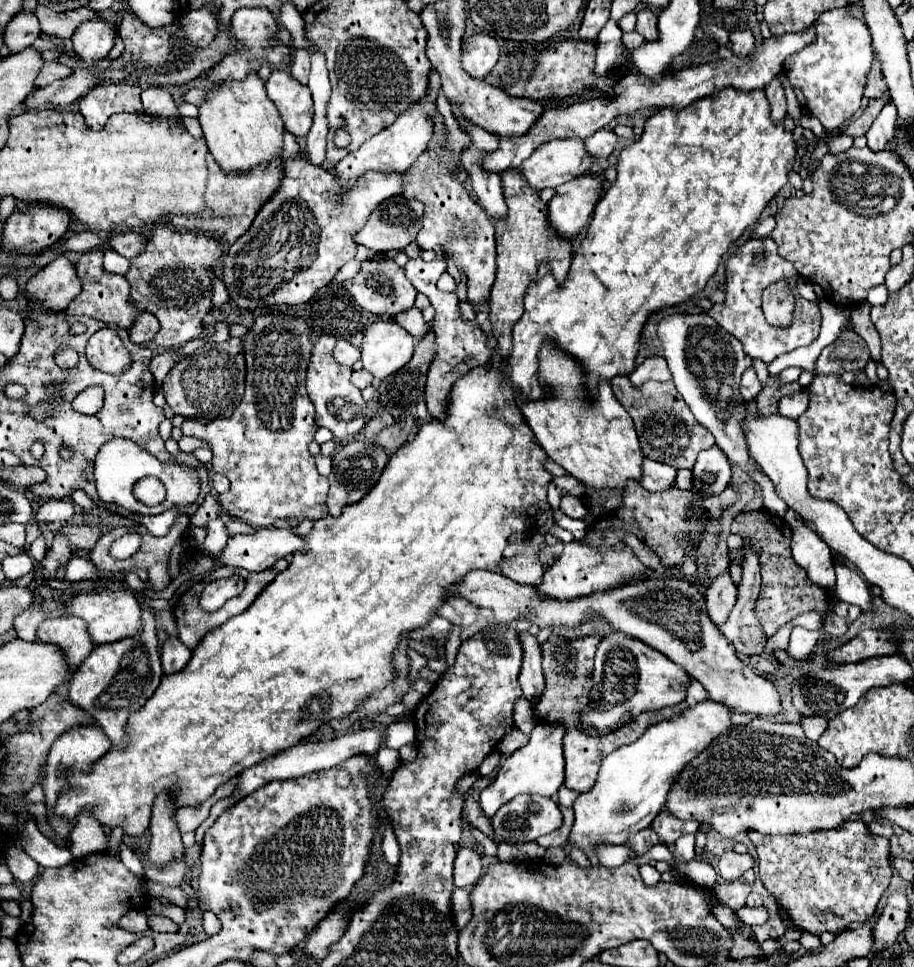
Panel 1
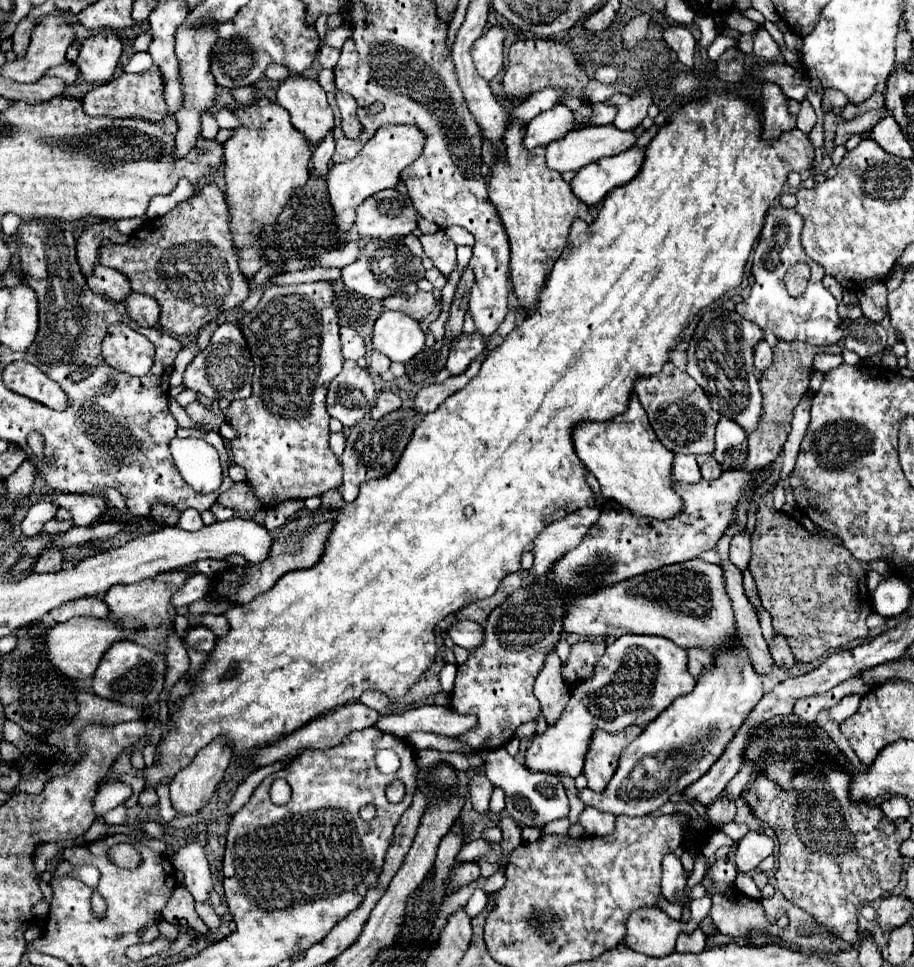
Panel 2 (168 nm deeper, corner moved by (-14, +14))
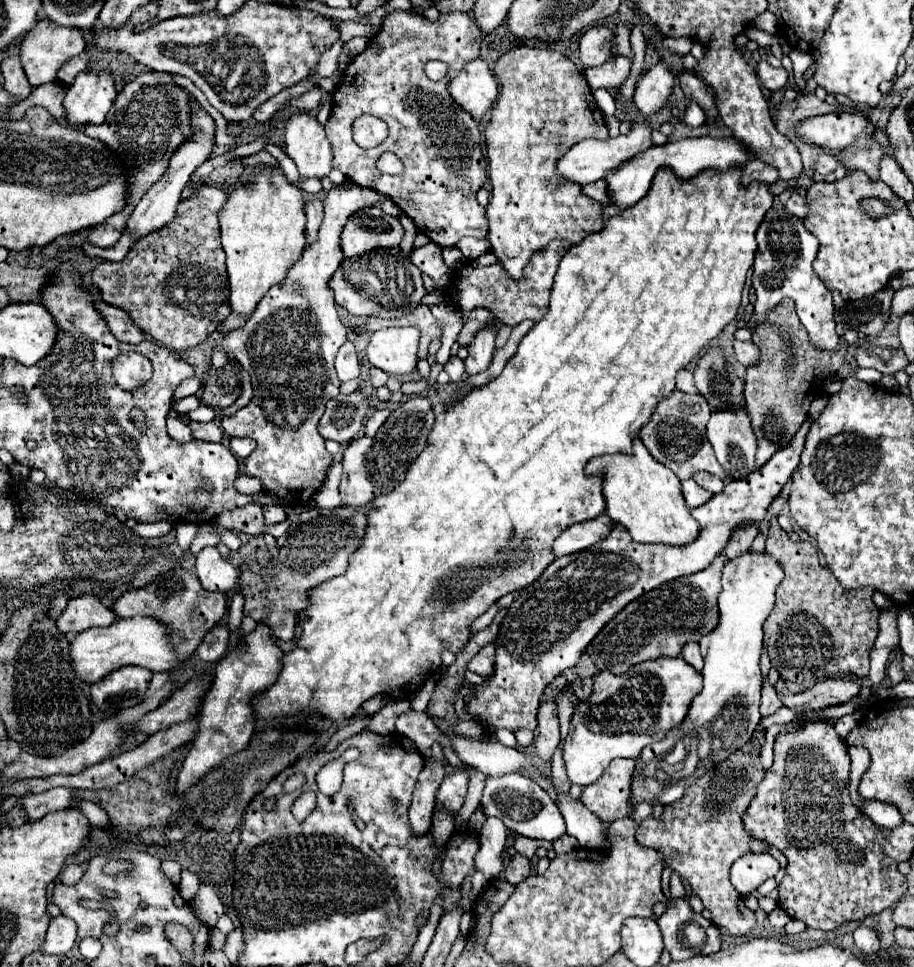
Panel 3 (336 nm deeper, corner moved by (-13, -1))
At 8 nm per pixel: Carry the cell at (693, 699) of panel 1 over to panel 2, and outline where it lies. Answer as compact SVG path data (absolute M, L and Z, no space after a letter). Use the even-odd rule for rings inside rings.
M690 648L688 650L688 672L698 680L704 670L712 668L712 658L708 652L700 648Z

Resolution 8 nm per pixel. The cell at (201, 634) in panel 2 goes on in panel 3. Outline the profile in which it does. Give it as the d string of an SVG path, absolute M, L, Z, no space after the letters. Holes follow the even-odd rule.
M215 625L201 641L197 655L203 661L219 661L229 647L229 635L231 635L231 631L227 625Z

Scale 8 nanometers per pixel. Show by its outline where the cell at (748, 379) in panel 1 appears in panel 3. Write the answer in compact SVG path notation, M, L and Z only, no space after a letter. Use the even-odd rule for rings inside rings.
M735 341L735 357L739 363L749 367L759 361L759 347L753 341Z

